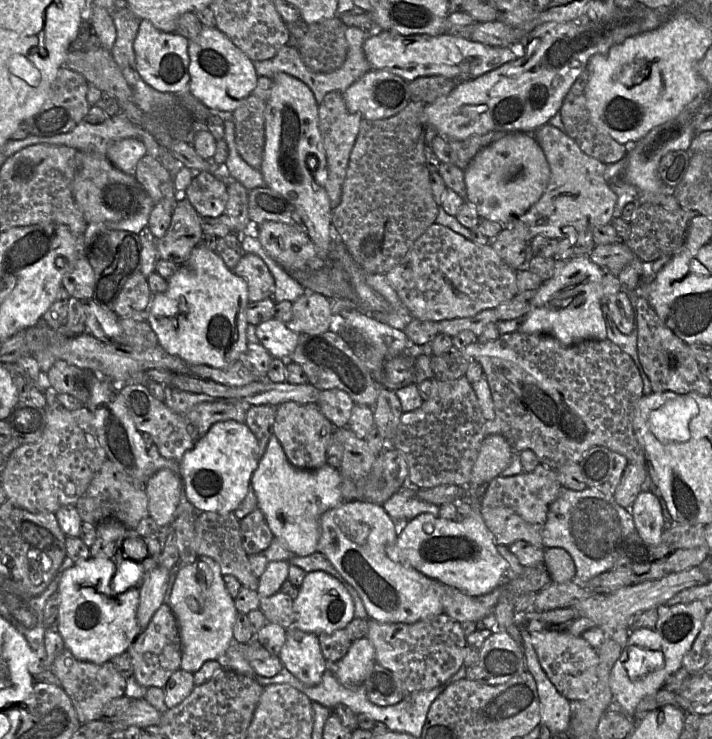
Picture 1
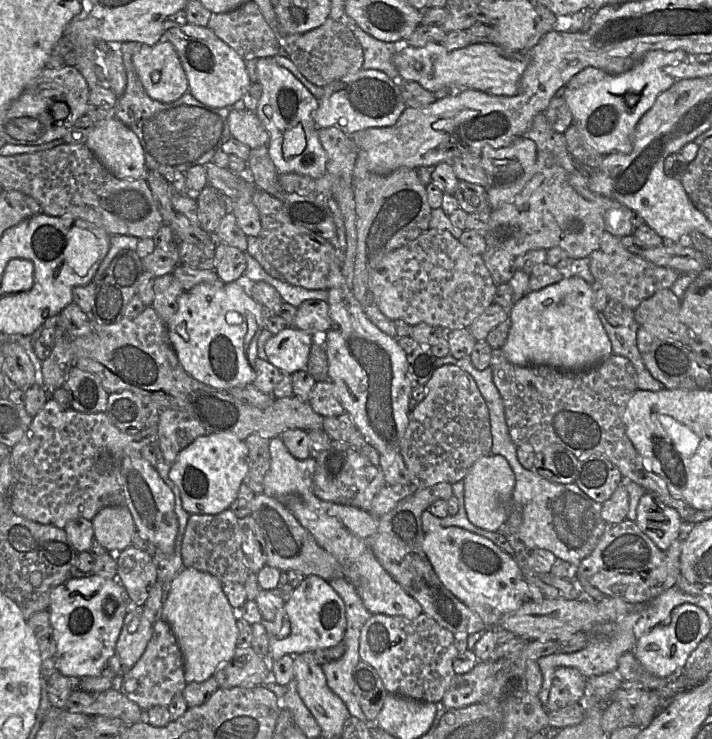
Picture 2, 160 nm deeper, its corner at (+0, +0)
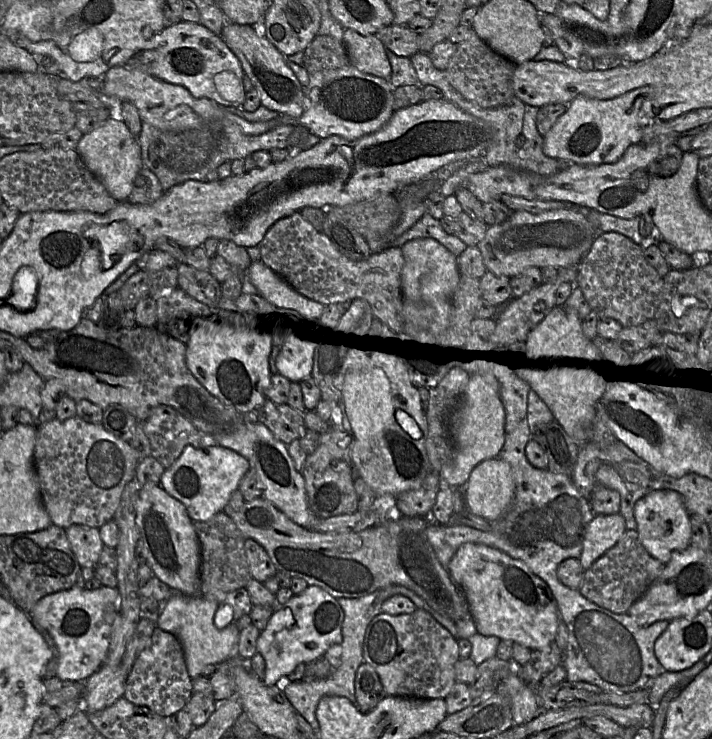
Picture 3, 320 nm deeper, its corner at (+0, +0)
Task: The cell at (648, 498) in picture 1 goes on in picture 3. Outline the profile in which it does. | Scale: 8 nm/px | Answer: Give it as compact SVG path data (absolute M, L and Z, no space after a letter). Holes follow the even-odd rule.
M663 490L647 494L635 504L634 516L642 546L658 561L667 564L674 552L691 545L690 514L678 492Z

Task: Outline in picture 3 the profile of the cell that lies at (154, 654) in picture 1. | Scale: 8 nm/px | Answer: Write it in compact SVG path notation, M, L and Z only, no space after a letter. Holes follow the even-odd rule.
M156 627L149 643L138 655L128 674L123 697L133 704L149 708L158 715L170 717L186 707L193 694L192 687L179 639Z

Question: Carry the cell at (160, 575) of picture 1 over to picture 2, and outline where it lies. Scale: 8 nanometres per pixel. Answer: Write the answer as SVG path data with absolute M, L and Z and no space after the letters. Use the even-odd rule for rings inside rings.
M131 606L124 619L115 653L106 667L121 677L139 660L152 636L153 625L143 614L142 607Z

